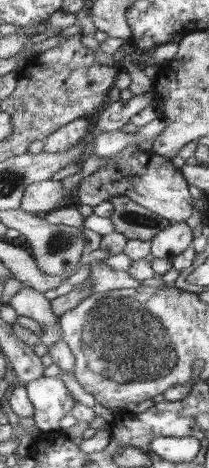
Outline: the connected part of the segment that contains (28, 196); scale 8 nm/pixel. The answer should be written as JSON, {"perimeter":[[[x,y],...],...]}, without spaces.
{"perimeter":[[[51,178],[42,181],[35,181],[23,190],[21,209],[34,215],[43,216],[58,208],[59,202],[64,196],[69,195],[62,187],[61,180],[55,181]]]}

